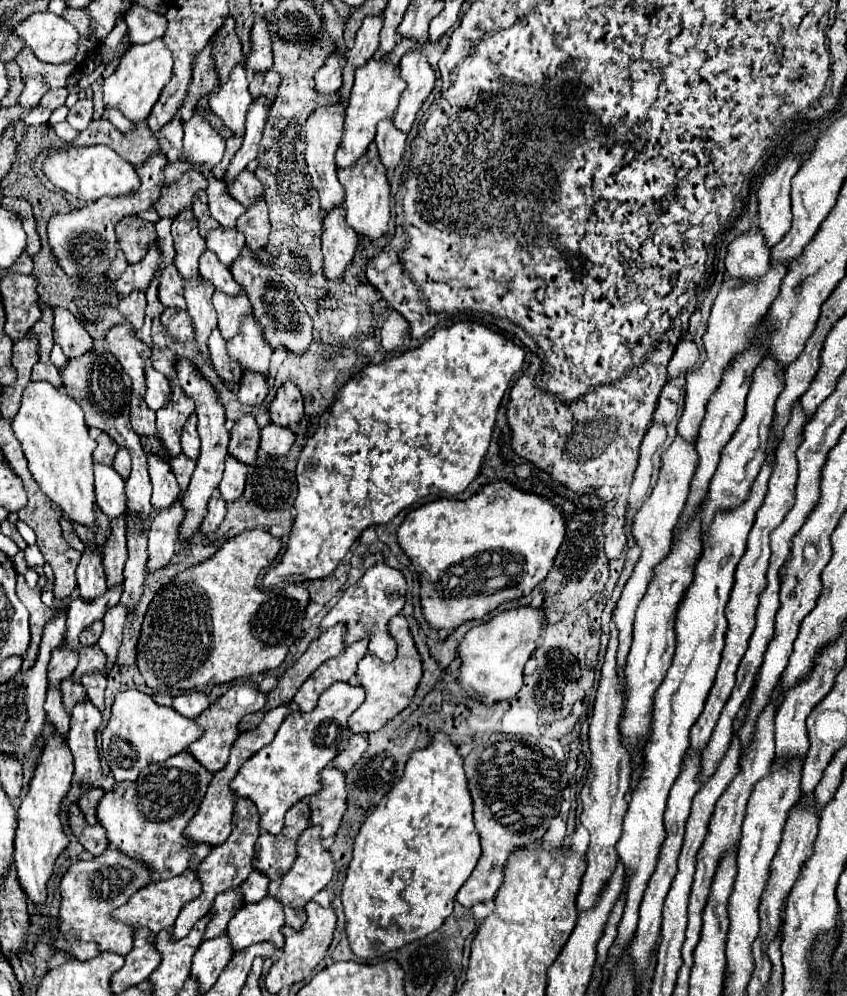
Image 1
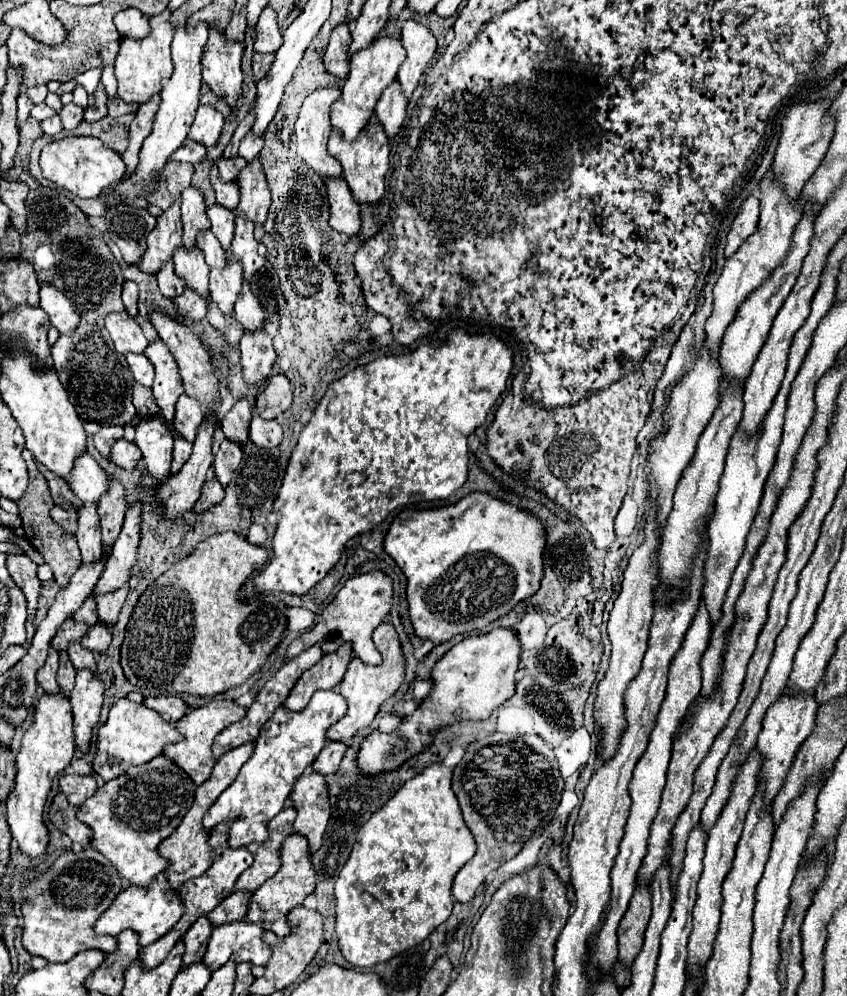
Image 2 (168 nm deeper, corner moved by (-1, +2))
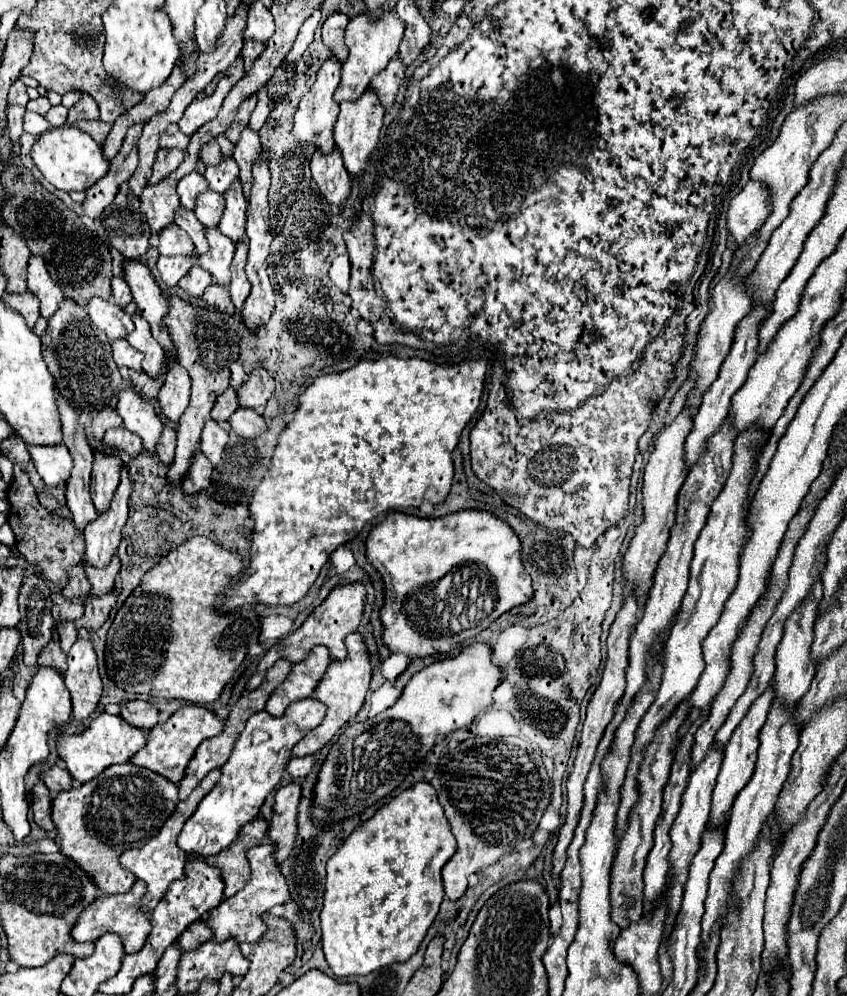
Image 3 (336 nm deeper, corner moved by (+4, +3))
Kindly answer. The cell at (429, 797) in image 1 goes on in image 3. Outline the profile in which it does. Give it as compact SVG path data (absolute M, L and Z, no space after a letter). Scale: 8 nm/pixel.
M420 781L376 811L372 819L352 831L326 865L324 903L320 911L322 951L336 977L368 975L390 963L410 959L438 915L444 889L440 869L456 853L456 839L446 823L434 787Z

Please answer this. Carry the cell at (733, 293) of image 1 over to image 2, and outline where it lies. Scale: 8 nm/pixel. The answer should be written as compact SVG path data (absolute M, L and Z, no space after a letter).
M765 176L761 180L761 220L759 220L759 230L737 250L735 256L727 258L723 274L719 276L715 288L713 288L713 296L715 296L715 306L713 312L705 324L705 332L707 332L707 348L709 352L719 350L723 332L727 330L727 326L733 322L739 306L747 300L747 296L751 292L755 292L769 276L775 268L779 268L783 264L783 260L787 258L787 254L791 252L791 238L793 232L801 220L801 212L797 206L797 198L795 200L787 200L787 196L771 182L771 176Z

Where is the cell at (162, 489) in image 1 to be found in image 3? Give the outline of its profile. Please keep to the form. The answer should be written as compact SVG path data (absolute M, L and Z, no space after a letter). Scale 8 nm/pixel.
M128 387L128 389L122 389L118 393L116 411L124 419L124 427L130 429L132 433L140 435L144 447L150 453L154 453L154 447L160 439L164 425L162 425L158 413L156 413L152 401L144 399L132 387Z

